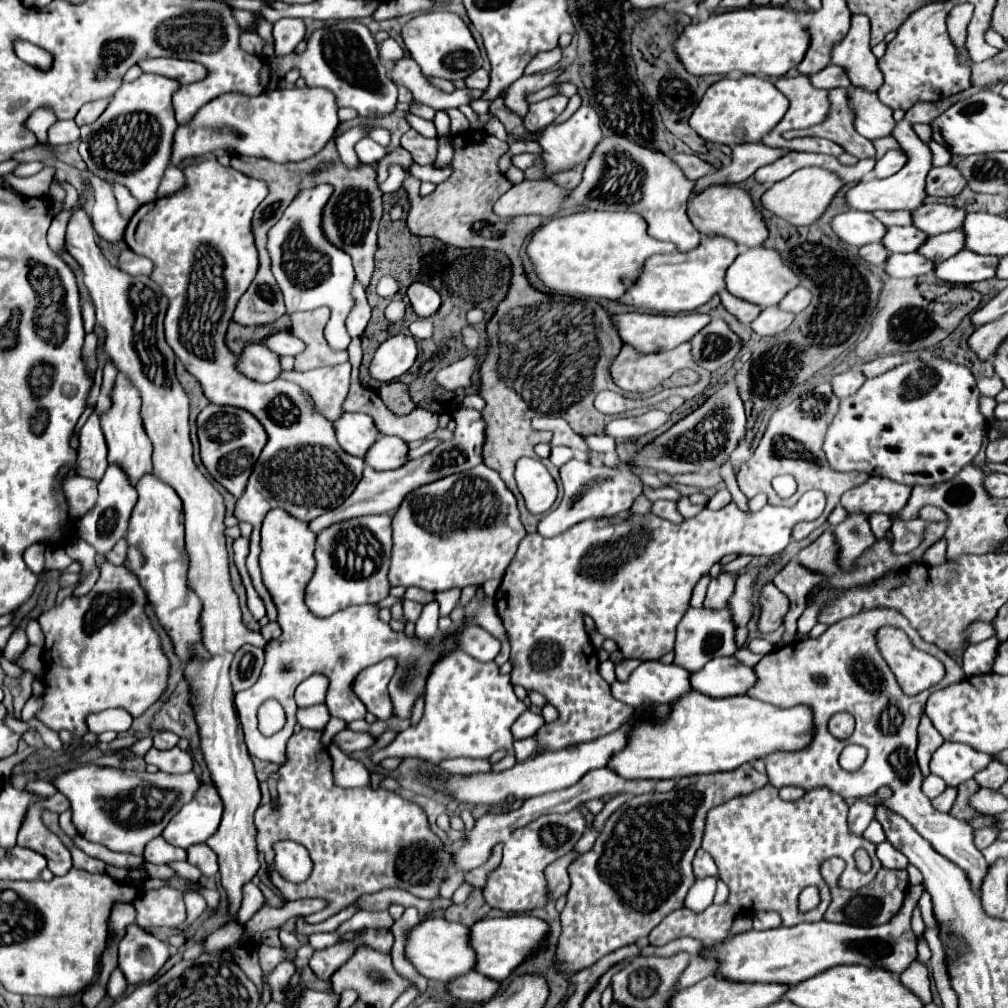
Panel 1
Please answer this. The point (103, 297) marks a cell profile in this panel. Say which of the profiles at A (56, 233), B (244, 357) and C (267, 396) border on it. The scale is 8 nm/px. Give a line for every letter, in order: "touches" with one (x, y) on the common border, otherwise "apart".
A: touches (65, 228)
B: apart
C: touches (164, 316)

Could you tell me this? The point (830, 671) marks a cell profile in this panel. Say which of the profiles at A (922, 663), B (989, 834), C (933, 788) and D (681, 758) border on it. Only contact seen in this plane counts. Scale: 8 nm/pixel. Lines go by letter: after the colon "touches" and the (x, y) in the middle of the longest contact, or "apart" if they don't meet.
A: touches (892, 669)
B: touches (974, 842)
C: touches (922, 790)
D: touches (787, 708)

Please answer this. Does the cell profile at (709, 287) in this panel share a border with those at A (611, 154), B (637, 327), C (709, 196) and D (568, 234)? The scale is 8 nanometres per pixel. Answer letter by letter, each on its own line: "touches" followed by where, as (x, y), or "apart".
A: touches (691, 249)
B: touches (666, 313)
C: touches (725, 237)
D: touches (642, 267)

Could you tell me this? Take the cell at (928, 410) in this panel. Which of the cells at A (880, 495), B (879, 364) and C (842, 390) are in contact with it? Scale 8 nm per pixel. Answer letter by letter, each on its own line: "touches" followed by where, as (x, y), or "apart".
A: touches (892, 480)
B: touches (887, 370)
C: touches (856, 391)

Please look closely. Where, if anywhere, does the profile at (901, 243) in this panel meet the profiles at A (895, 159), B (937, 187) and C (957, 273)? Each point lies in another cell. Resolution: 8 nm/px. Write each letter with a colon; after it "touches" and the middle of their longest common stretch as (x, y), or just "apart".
A: apart
B: apart
C: apart

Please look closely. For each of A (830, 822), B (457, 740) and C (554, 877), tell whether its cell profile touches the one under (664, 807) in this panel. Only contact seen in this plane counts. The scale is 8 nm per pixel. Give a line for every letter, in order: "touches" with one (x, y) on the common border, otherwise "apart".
A: touches (724, 802)
B: apart
C: touches (568, 874)

